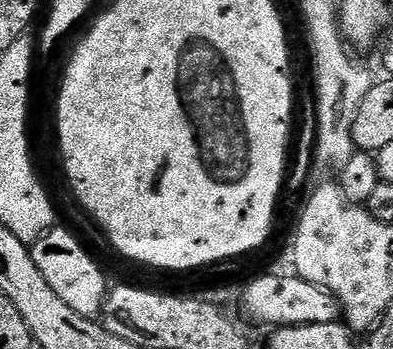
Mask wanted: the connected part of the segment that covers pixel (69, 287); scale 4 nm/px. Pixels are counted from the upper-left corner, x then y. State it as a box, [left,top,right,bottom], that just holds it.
[31,228,110,319]

